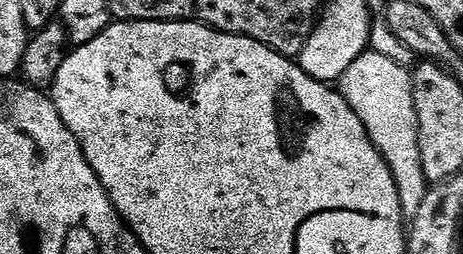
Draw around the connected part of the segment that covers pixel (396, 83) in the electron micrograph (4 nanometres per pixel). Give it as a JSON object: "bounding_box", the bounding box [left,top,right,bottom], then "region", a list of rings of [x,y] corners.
{"bounding_box":[340,23,428,219],"region":[[[384,23],[375,24],[371,28],[369,48],[375,49],[378,53],[367,51],[356,58],[352,67],[348,67],[348,71],[344,71],[340,82],[340,92],[348,103],[348,107],[352,107],[352,111],[356,111],[356,119],[360,119],[360,123],[364,123],[370,141],[388,163],[388,167],[392,171],[392,179],[396,183],[396,191],[400,195],[403,218],[409,219],[416,215],[416,211],[420,211],[420,203],[424,203],[428,188],[424,167],[420,167],[418,120],[416,119],[416,107],[412,103],[412,83],[410,82],[412,73],[409,68],[415,64],[416,54],[408,47],[404,47],[404,43],[400,43],[400,39],[396,39],[396,35],[392,35],[392,31],[388,31],[388,27]]]}

